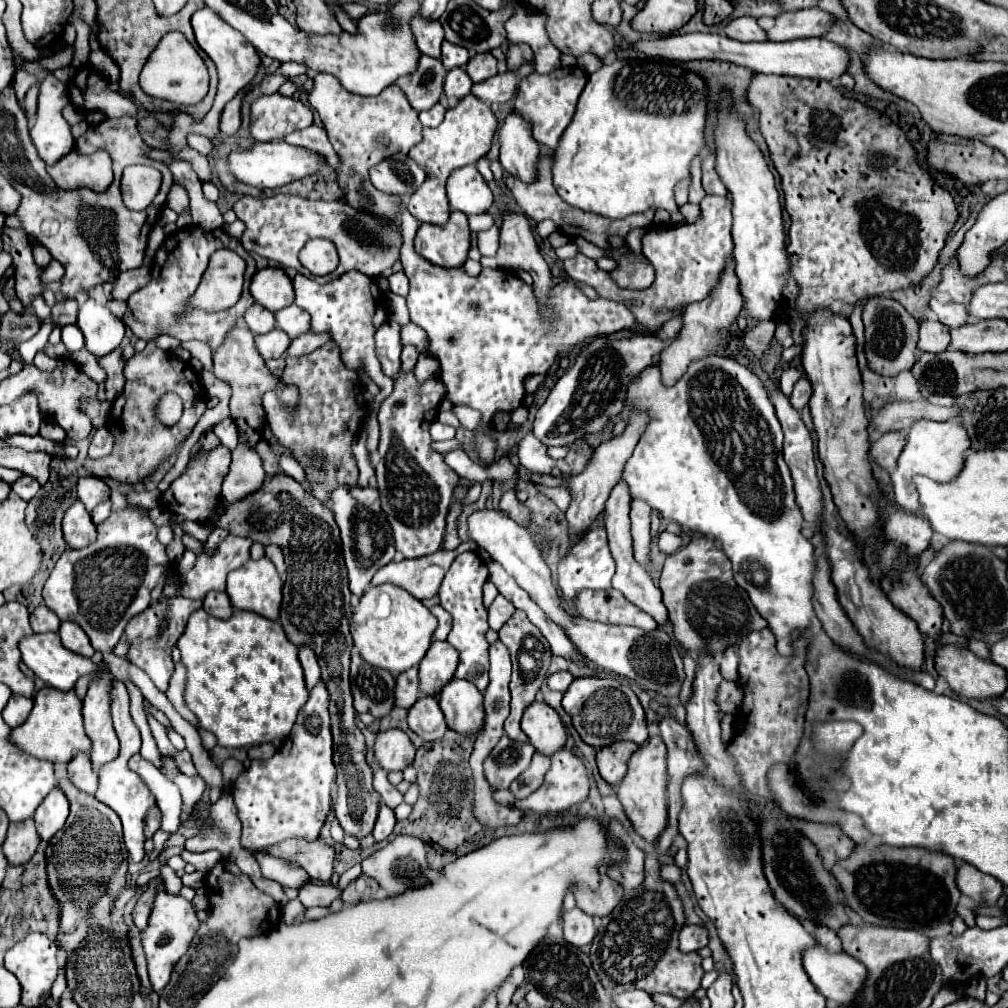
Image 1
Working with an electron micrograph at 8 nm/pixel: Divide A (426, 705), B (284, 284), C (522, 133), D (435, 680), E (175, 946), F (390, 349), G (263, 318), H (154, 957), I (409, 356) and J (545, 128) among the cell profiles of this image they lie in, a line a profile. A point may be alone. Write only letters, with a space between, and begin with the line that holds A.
A
B
C
D
E H
F
G
I
J

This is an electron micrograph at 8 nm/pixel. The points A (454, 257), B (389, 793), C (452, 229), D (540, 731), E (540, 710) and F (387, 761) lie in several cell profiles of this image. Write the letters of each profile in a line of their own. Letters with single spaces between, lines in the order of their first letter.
A C
B
D E
F

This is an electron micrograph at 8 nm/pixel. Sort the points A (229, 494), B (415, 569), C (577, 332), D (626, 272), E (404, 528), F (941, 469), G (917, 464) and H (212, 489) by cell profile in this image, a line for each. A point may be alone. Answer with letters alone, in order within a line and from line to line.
A
B
C
D
E
F G
H

